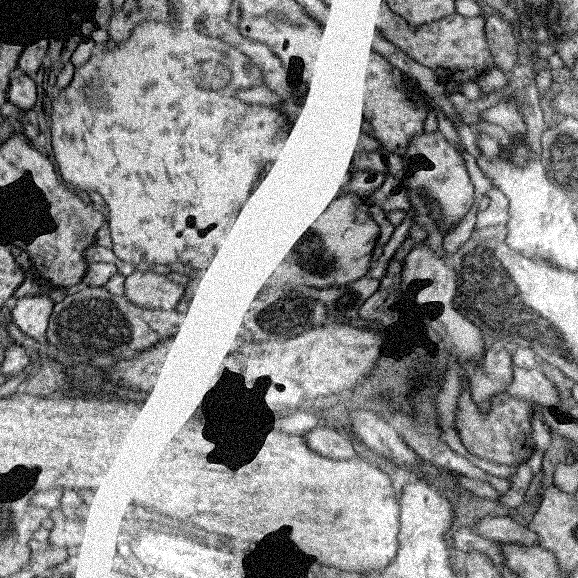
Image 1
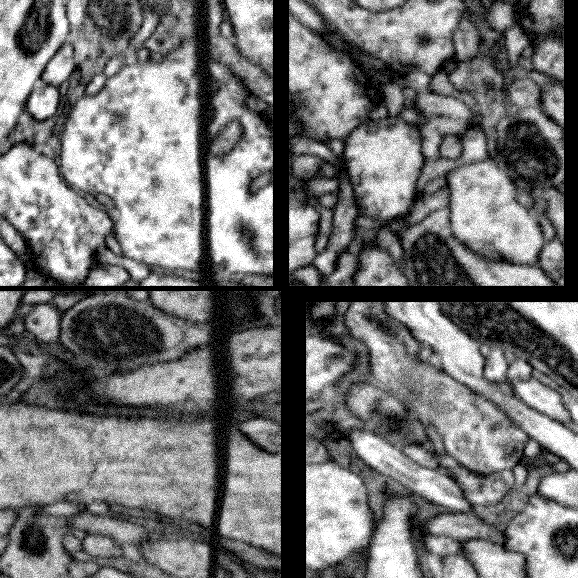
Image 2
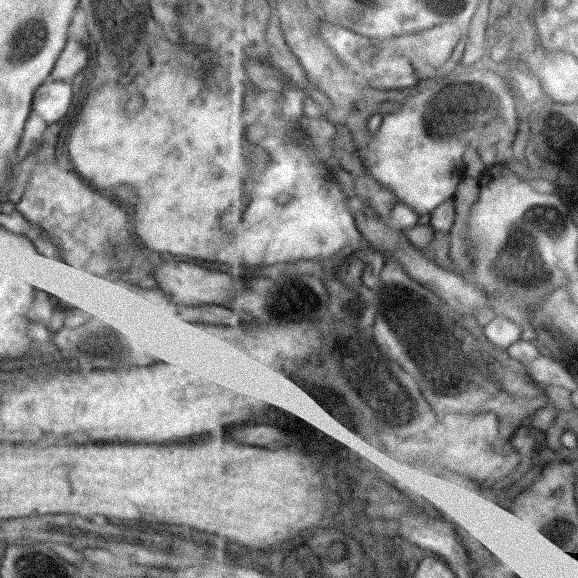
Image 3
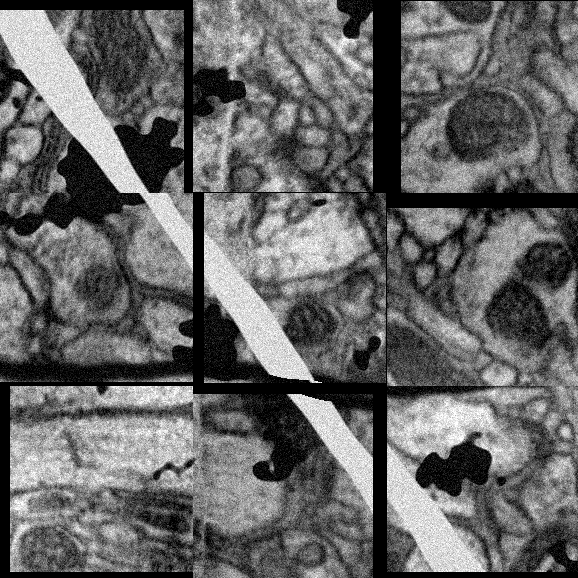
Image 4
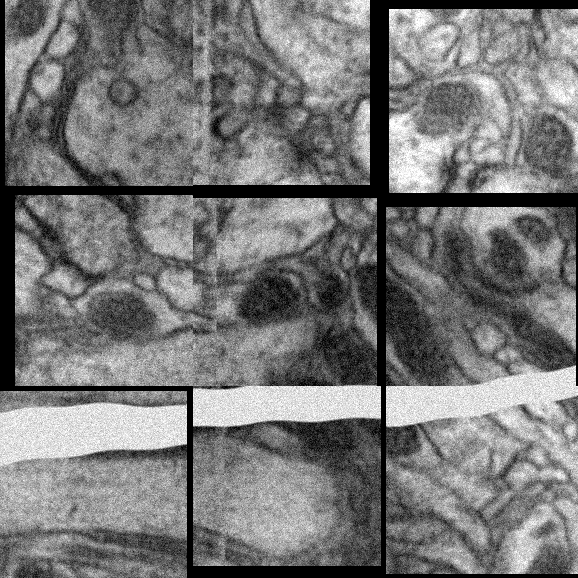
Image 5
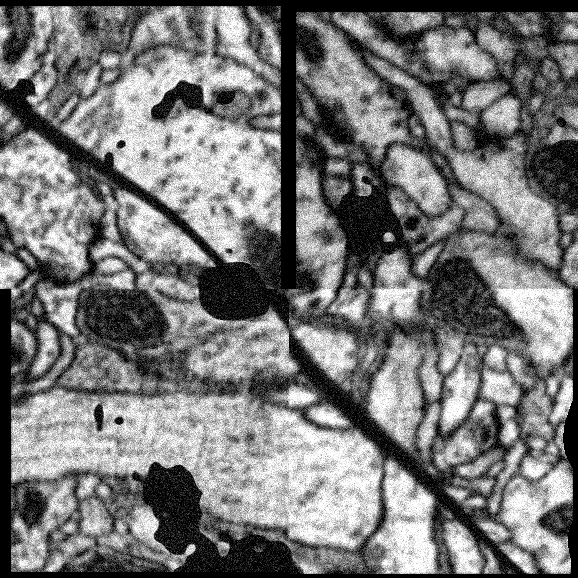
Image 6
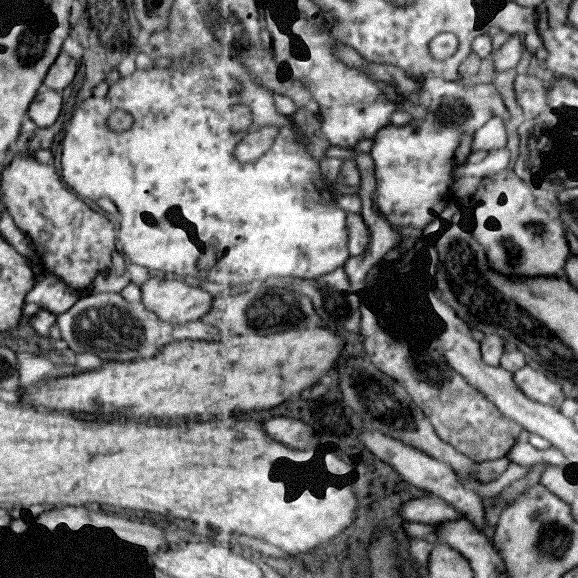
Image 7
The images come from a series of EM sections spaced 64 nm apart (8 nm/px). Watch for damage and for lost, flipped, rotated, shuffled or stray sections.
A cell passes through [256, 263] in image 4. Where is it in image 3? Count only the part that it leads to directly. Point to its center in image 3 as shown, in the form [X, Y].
[186, 148]

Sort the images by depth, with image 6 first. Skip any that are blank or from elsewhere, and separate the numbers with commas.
6, 1, 2, 7, 5, 3, 4

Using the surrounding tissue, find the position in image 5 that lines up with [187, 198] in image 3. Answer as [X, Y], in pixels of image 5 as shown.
[190, 205]

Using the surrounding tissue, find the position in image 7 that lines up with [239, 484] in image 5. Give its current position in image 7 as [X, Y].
[241, 476]

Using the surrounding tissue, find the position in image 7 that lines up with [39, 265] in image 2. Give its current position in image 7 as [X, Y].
[43, 268]

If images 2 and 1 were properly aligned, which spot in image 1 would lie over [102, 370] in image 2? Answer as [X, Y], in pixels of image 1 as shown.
[80, 362]

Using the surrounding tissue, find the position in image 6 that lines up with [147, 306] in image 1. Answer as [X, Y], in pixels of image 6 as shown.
[184, 298]

